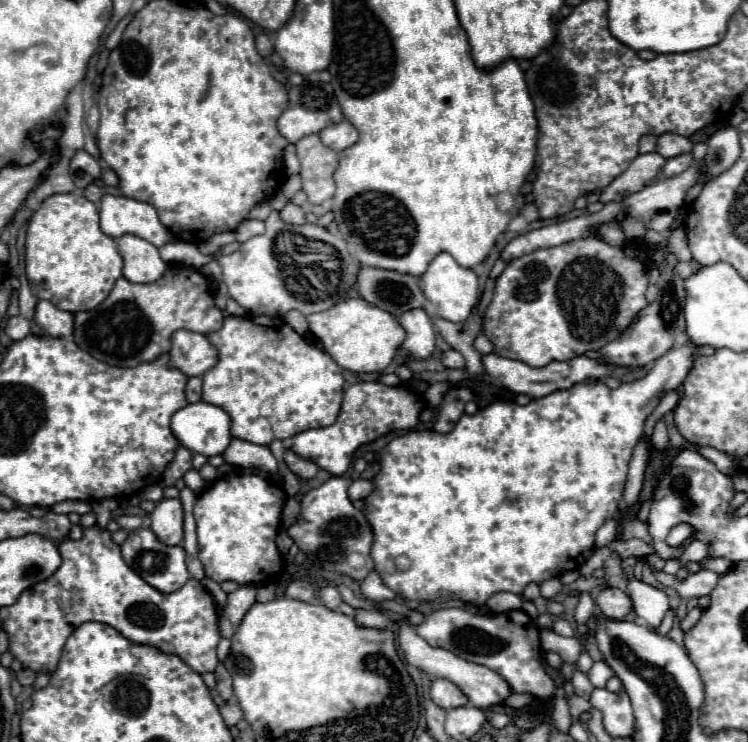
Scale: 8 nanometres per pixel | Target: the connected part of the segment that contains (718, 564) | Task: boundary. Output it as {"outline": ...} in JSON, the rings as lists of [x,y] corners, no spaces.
{"outline":[[[708,558],[708,560],[702,562],[702,566],[712,570],[712,572],[716,572],[716,574],[720,574],[720,576],[724,576],[732,568],[732,562],[728,562],[726,558],[714,558],[714,560]]]}

